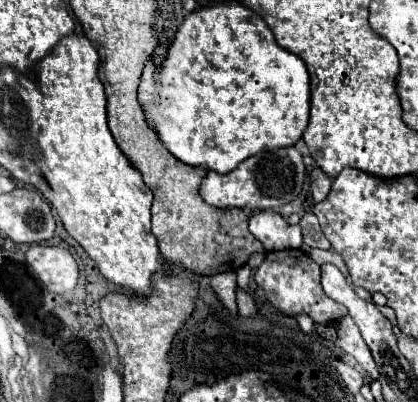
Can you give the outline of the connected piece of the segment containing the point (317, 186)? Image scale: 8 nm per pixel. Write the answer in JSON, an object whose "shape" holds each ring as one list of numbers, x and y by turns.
{"shape":[[311,165,307,169,309,173,309,181,311,181,311,193,313,193,313,199,315,201,323,201,331,189,331,179,315,165]]}

